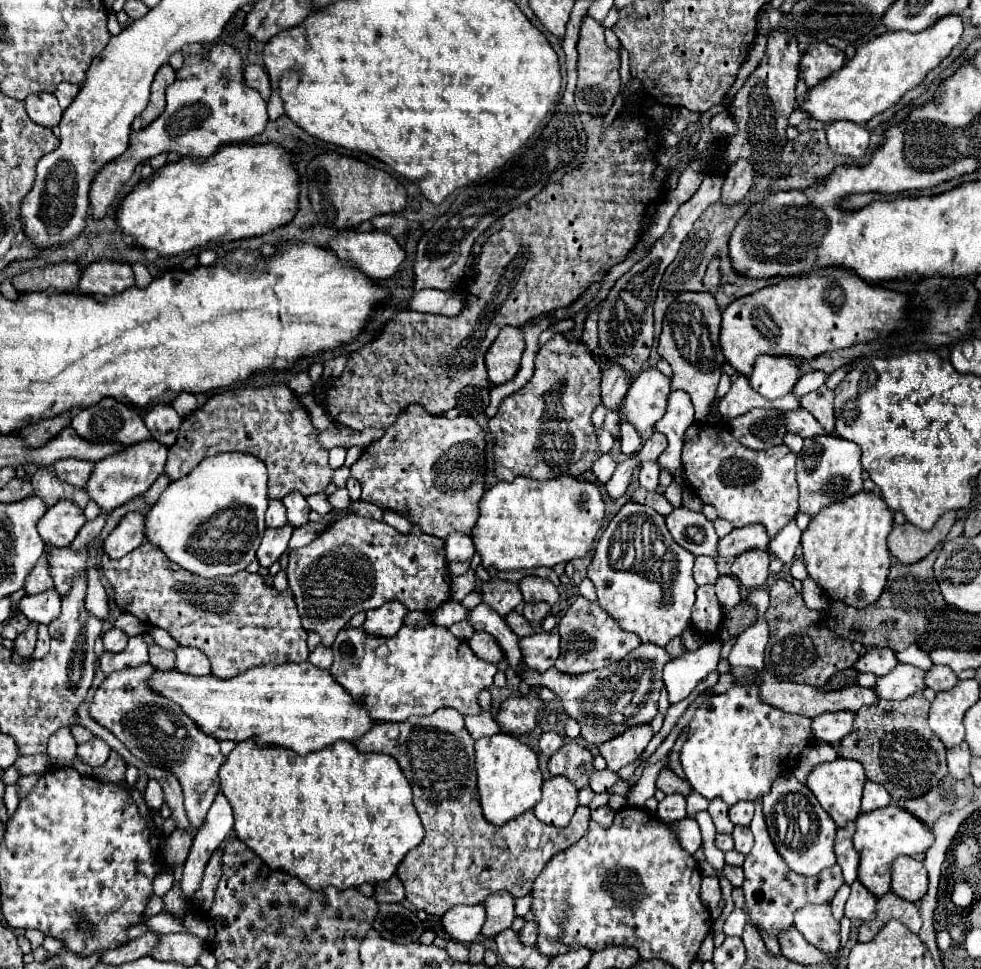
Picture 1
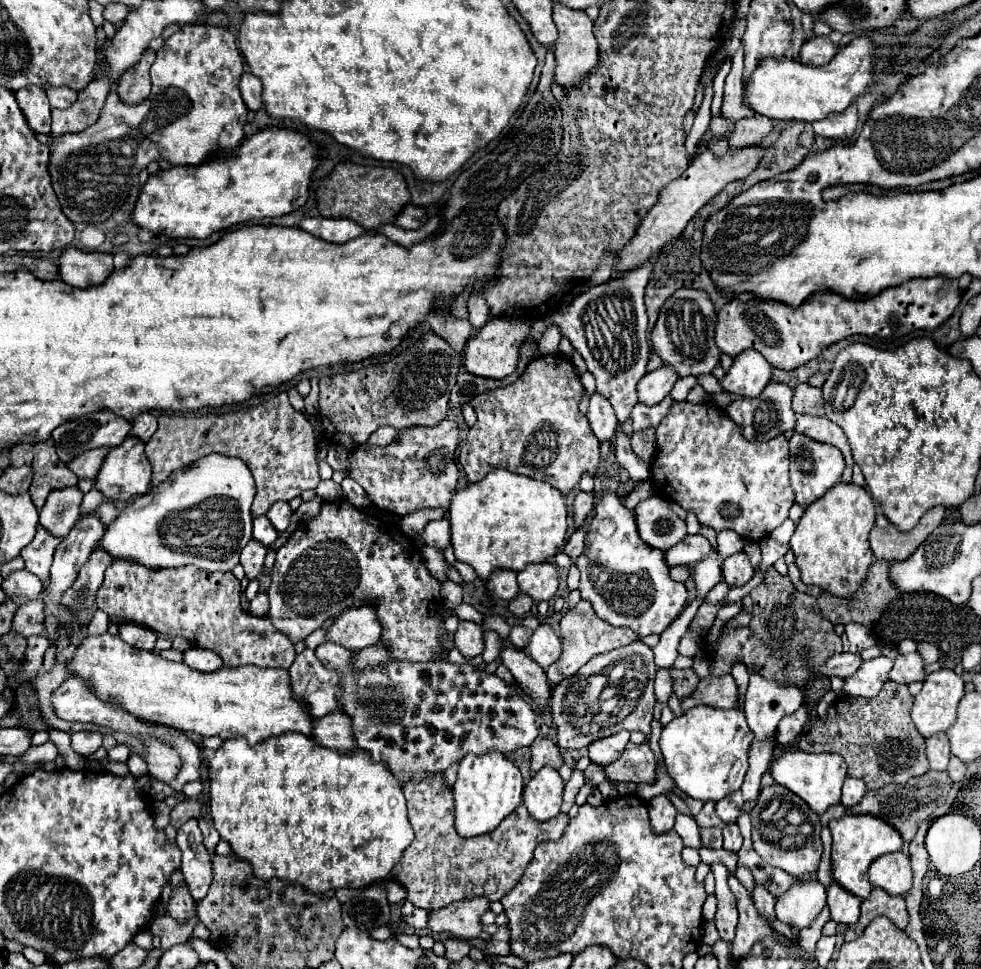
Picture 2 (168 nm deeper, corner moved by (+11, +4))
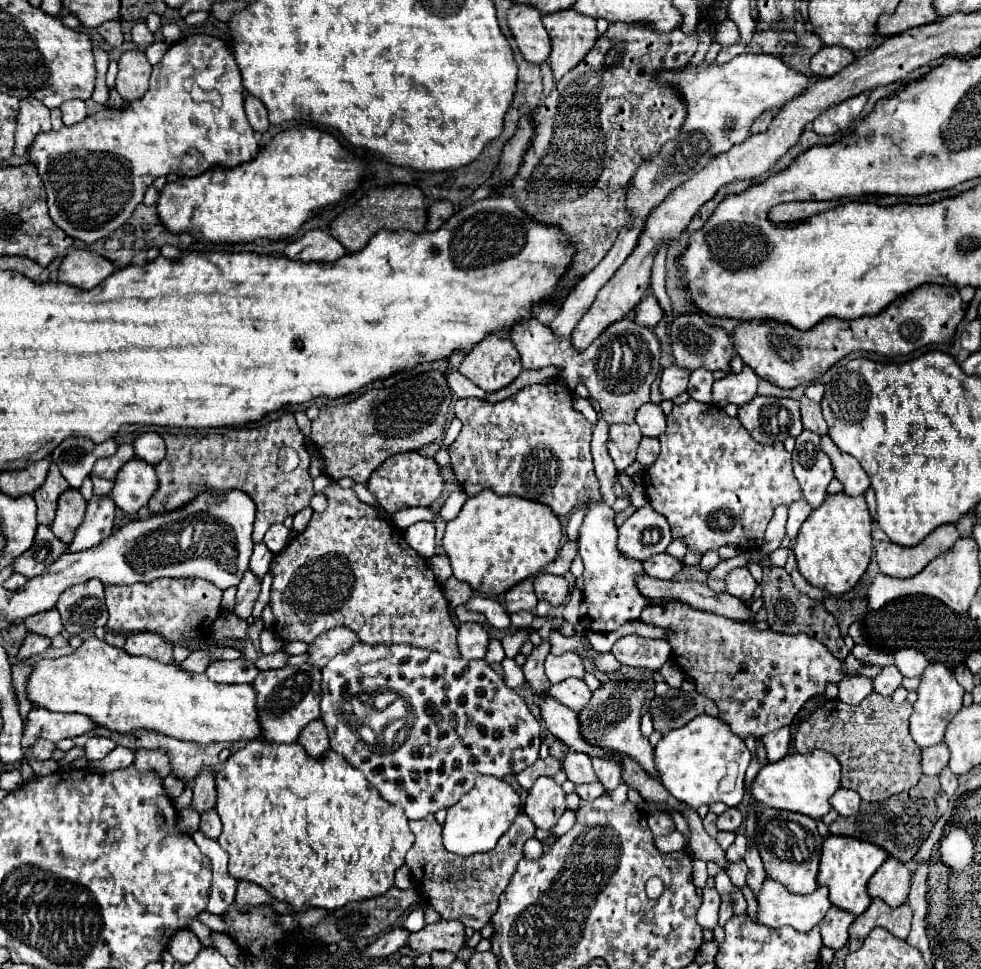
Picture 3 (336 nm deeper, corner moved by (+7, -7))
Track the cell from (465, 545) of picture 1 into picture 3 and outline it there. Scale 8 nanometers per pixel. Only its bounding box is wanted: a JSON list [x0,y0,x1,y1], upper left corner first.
[405,521,435,559]

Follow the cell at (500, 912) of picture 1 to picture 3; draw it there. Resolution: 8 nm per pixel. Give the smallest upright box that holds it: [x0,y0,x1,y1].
[409,921,465,953]

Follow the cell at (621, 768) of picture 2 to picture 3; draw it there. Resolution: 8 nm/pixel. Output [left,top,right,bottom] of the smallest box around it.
[563,753,599,785]

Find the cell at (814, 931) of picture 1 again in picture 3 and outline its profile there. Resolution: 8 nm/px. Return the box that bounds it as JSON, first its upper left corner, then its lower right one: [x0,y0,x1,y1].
[757,879,831,933]

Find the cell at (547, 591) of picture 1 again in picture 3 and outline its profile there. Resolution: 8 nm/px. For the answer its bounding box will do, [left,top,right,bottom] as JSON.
[533,573,569,607]

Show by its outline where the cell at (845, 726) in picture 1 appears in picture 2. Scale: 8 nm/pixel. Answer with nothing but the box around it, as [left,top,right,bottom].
[775,706,809,746]

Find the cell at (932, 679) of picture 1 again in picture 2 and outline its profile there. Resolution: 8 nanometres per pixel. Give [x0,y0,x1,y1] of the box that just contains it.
[889,654,923,684]

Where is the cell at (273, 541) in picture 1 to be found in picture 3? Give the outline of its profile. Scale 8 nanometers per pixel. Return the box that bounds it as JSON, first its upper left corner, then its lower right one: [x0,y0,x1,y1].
[235,569,261,619]

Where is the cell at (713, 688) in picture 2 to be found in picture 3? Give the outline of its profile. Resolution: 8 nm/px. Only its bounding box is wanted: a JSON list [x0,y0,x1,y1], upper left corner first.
[645,689,717,735]

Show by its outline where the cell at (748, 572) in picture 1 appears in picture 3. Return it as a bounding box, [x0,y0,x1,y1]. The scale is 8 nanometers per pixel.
[727,567,757,601]

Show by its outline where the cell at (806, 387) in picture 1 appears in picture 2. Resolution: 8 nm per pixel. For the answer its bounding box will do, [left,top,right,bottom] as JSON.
[727,382,795,440]

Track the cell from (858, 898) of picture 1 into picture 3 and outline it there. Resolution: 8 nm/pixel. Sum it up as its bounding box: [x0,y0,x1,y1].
[819,907,855,949]

